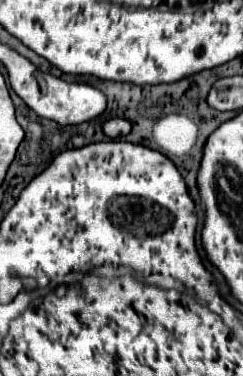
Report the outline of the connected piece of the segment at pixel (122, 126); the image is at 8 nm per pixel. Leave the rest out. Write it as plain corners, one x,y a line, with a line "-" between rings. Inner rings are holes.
115,117
115,119
105,121
105,123
101,125
101,129
103,129
103,133
105,133
107,137
111,137
111,139
119,139
119,137
125,137
125,135
131,131
131,123
129,123
127,119
119,119
119,117

